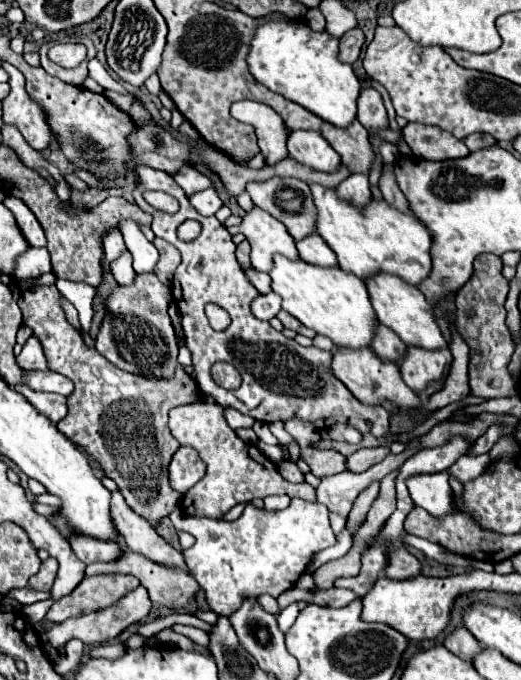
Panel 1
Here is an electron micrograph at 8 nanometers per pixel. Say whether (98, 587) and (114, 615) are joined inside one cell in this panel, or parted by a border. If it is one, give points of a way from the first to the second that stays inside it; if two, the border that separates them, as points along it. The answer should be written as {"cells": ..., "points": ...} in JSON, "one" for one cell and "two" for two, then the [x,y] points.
{"cells":"two","points":[[56,623],[65,622],[69,618],[78,618],[92,614],[93,612],[113,606],[123,596],[129,595],[133,590],[136,590],[140,584]]}

